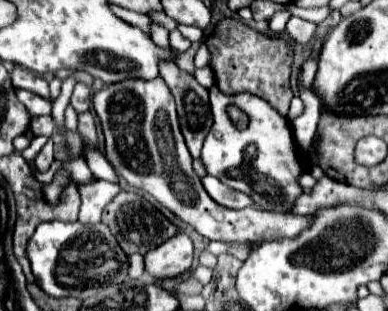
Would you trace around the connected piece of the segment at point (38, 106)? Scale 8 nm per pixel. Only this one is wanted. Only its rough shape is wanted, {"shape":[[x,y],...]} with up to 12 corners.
{"shape":[[18,89],[16,95],[30,115],[50,115],[52,103]]}

